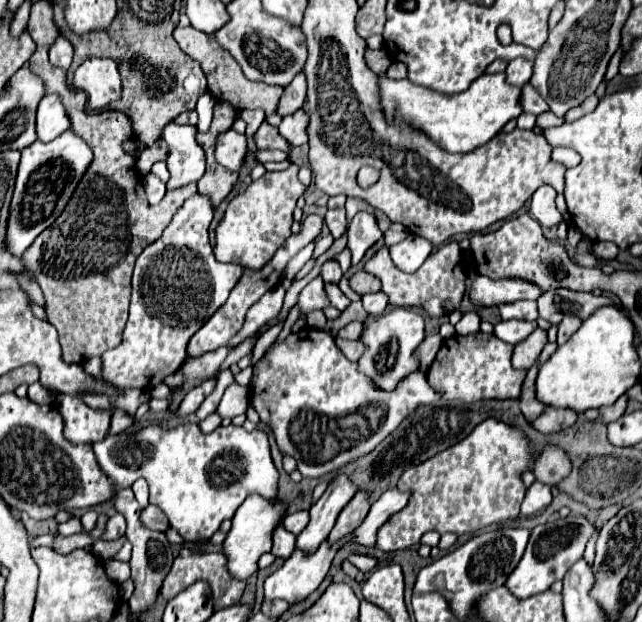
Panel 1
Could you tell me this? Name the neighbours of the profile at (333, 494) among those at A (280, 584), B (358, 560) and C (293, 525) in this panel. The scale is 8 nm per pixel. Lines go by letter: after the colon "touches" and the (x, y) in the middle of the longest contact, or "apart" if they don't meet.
A: touches (313, 550)
B: apart
C: touches (306, 525)

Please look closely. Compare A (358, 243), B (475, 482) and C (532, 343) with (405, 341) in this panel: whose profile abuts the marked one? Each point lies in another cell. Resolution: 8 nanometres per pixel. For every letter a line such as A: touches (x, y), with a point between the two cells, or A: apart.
A: apart
B: apart
C: apart

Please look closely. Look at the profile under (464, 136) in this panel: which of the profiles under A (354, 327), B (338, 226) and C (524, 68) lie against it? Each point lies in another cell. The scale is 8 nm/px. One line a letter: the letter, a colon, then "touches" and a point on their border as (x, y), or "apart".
A: apart
B: apart
C: touches (508, 83)

